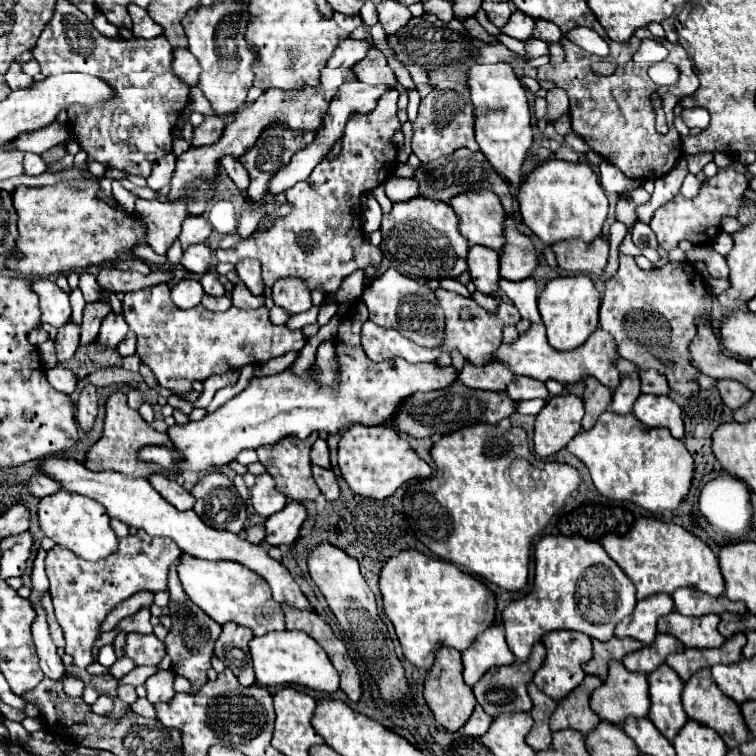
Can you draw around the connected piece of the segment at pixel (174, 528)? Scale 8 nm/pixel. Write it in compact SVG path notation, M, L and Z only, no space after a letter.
M45 457L43 463L39 465L39 473L57 481L61 485L61 489L65 489L65 491L81 493L85 497L95 499L97 503L101 503L107 509L107 513L111 517L121 519L129 527L145 529L149 535L157 535L157 537L171 537L181 547L181 551L187 555L193 555L199 559L215 559L215 561L227 559L227 561L237 561L237 563L249 567L251 571L255 571L257 575L261 575L269 583L269 587L273 591L273 599L277 603L285 603L289 607L303 609L303 611L313 611L313 607L309 605L307 597L301 593L301 589L295 583L295 579L291 577L291 573L279 561L271 559L261 545L249 543L243 535L235 535L229 531L217 531L217 529L207 527L197 517L195 511L177 511L149 485L147 479L133 477L133 475L121 475L115 471L95 473L95 471L89 471L83 463L79 463L75 459L65 459L65 457Z

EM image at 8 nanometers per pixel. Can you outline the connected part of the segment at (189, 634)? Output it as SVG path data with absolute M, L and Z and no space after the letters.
M173 563L169 571L169 611L171 611L171 629L165 637L165 647L171 657L171 669L177 675L183 675L185 679L191 681L191 691L197 693L205 683L207 683L207 669L211 669L211 657L213 657L213 643L217 641L221 633L221 625L209 619L185 593L177 577L177 563Z

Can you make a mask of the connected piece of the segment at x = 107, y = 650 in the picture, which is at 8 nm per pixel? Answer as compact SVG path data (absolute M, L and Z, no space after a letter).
M105 645L105 647L99 651L99 663L101 663L103 667L111 667L115 661L117 661L117 657L115 657L115 651L113 651L113 645Z

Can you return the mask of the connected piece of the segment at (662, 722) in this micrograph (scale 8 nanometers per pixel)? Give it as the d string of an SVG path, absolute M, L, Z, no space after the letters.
M665 663L657 667L657 671L651 671L647 679L649 679L649 701L651 701L647 717L669 741L673 741L673 737L689 719L681 705L683 681Z

